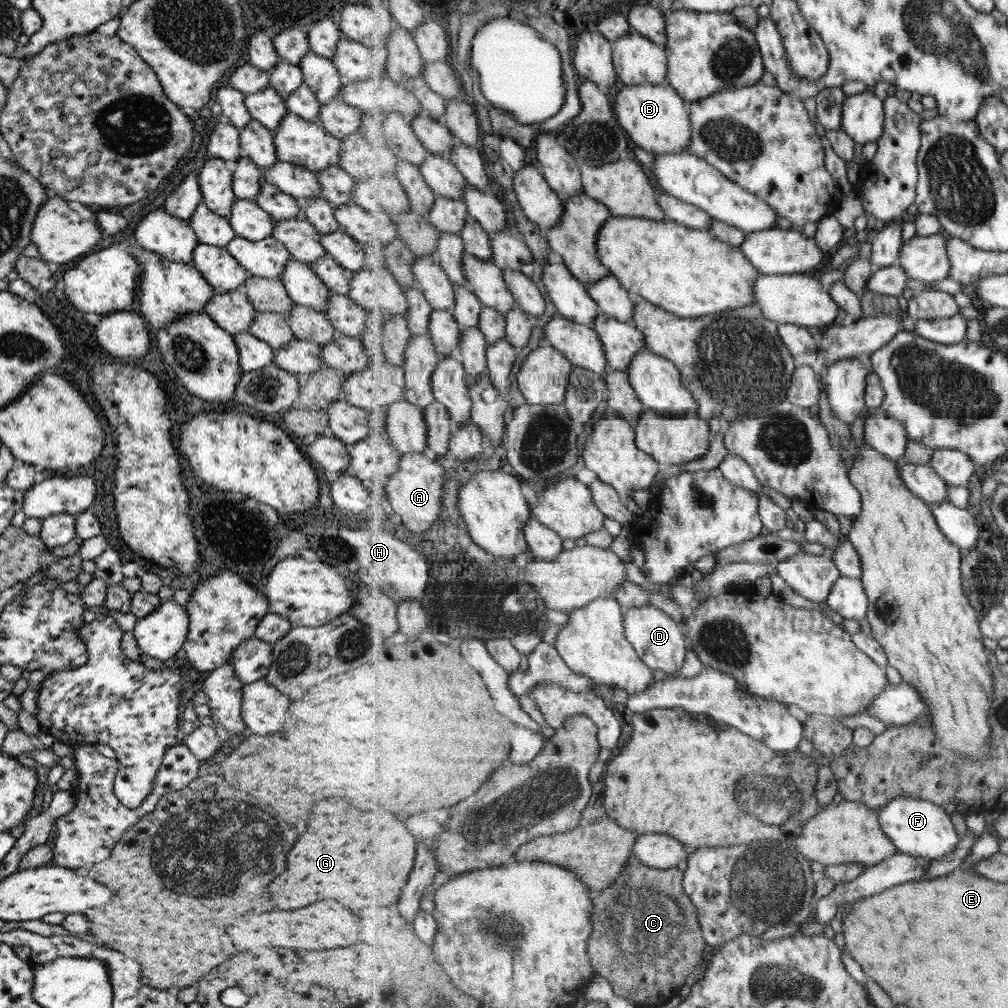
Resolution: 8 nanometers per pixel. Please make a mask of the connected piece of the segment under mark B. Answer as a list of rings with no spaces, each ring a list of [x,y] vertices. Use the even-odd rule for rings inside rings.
[[[670,83],[621,84],[615,98],[615,115],[635,145],[657,155],[680,153],[689,150],[692,124],[689,102]]]

